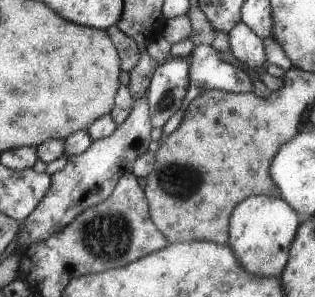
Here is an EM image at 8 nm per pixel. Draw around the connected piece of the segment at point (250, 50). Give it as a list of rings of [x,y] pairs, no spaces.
[[[240,22],[230,30],[228,40],[230,40],[230,52],[242,64],[249,68],[267,65],[262,38],[258,37],[246,24]]]

